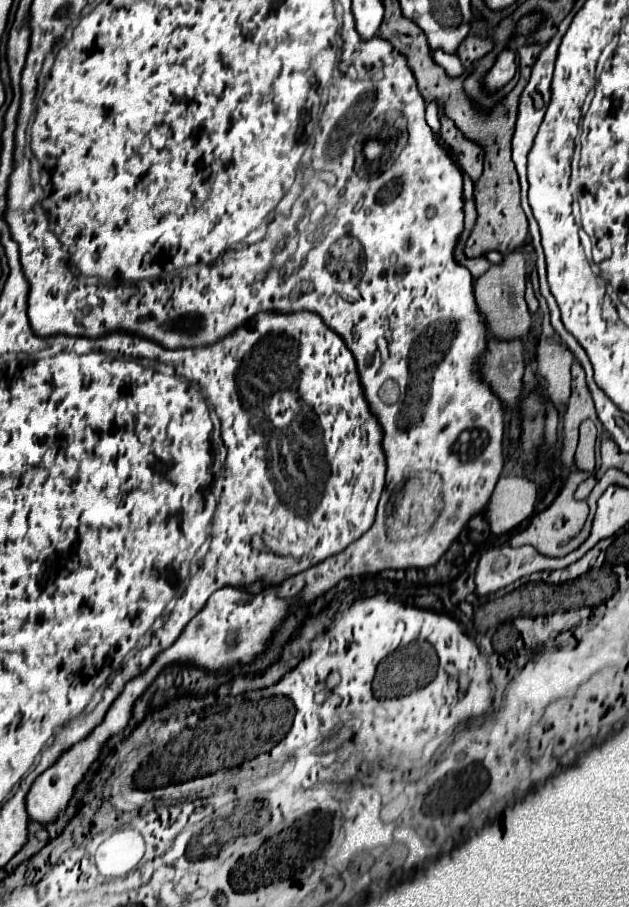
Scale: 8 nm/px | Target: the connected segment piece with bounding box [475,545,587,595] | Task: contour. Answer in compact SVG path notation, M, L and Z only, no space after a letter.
M499 545L499 547L491 547L487 549L481 559L479 559L479 567L477 567L477 573L475 573L475 585L477 585L477 593L479 595L489 595L489 593L495 593L511 583L515 583L517 579L525 577L525 575L531 575L535 571L545 571L545 569L565 569L569 567L571 563L575 563L577 559L581 559L585 555L585 545L579 547L577 551L569 553L567 557L561 557L561 559L553 559L553 557L545 557L541 555L537 549L533 549L531 545L525 545L525 547L511 547L511 545Z

